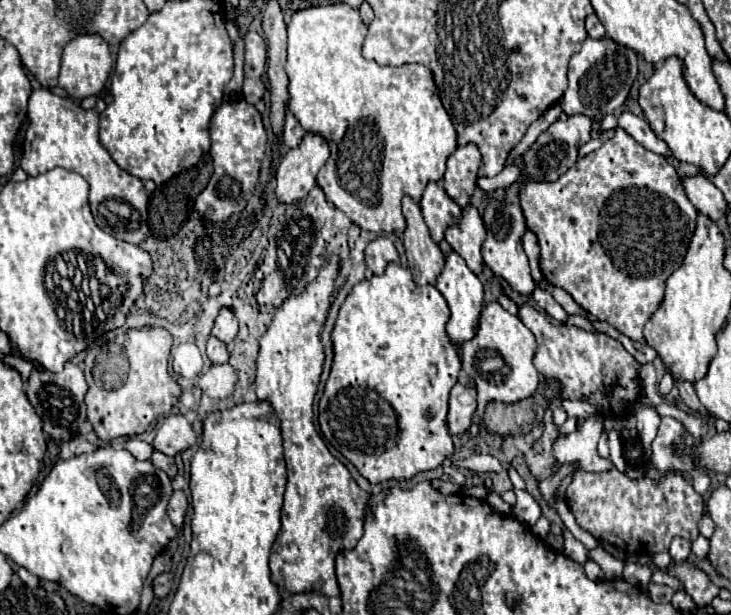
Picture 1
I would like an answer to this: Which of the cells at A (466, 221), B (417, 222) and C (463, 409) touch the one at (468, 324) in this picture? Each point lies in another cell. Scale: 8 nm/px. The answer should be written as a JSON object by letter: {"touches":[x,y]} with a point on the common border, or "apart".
{"A":{"touches":[464,261]},"B":{"touches":[441,271]},"C":"apart"}

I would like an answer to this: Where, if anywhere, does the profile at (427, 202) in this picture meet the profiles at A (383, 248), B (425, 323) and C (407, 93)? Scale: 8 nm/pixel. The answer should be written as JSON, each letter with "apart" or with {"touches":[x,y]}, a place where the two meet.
{"A":"apart","B":"apart","C":{"touches":[426,186]}}

